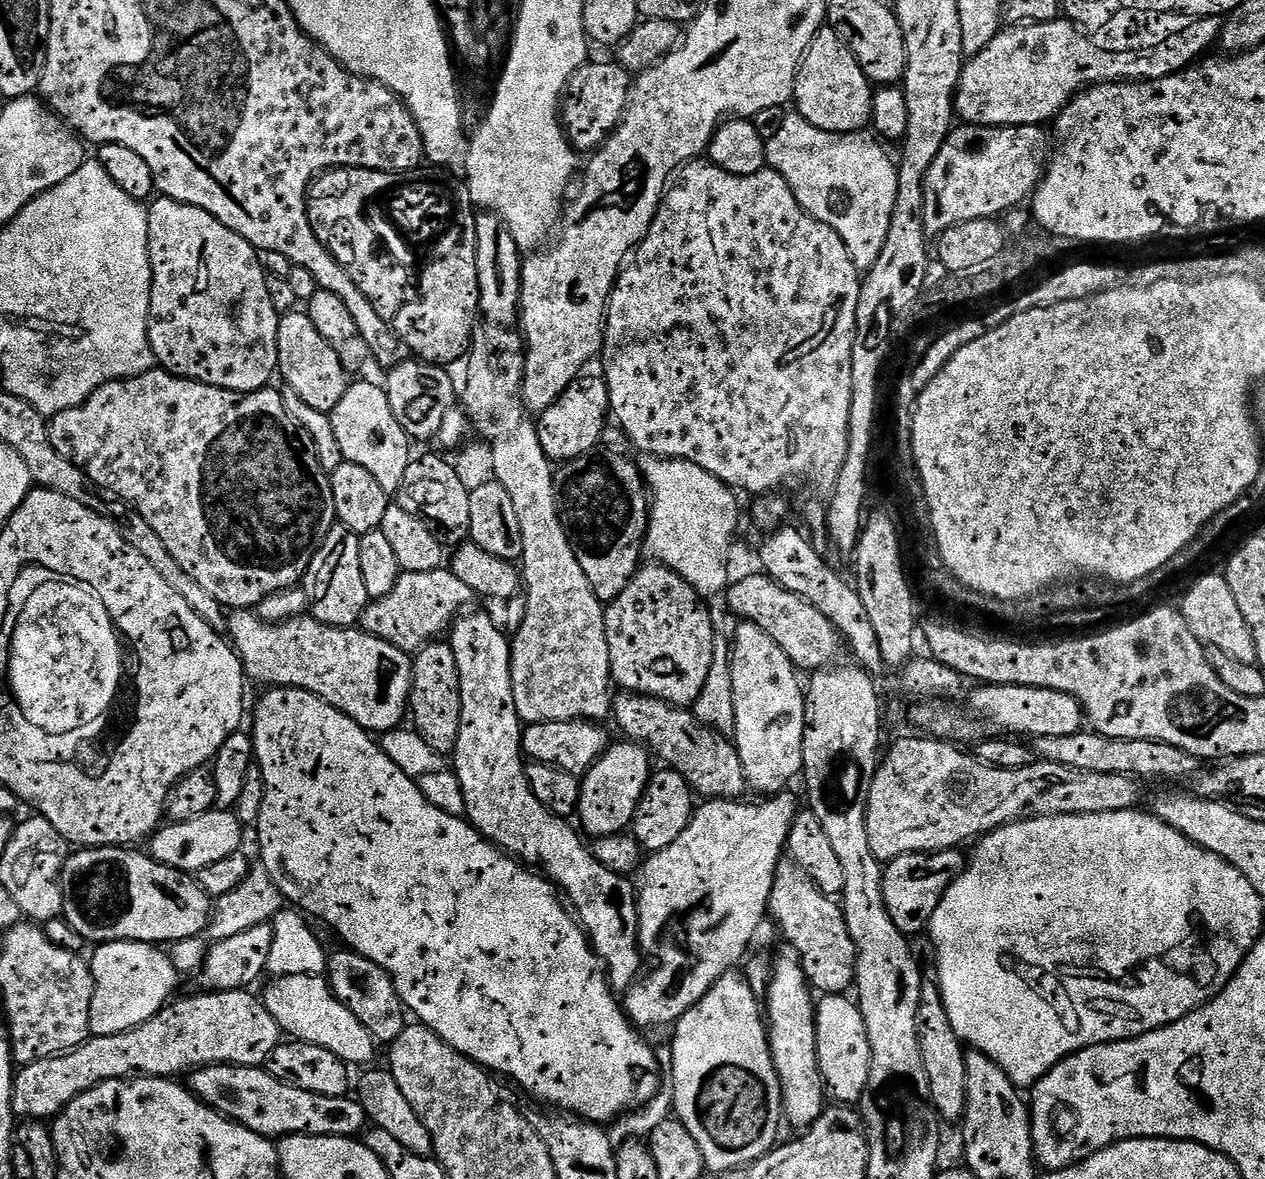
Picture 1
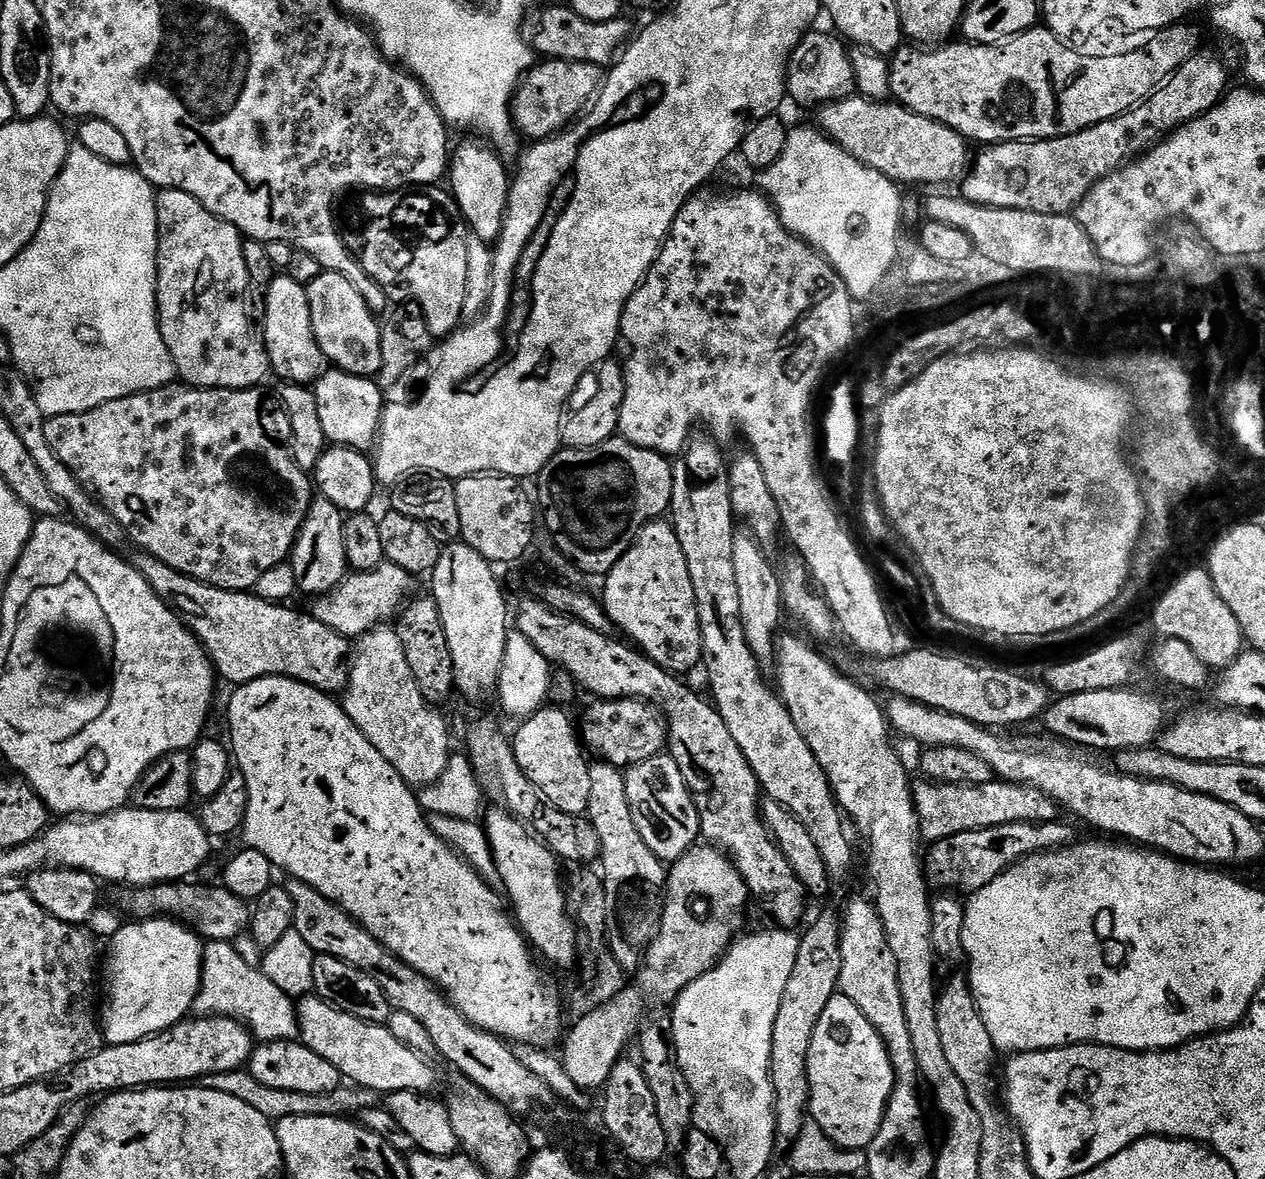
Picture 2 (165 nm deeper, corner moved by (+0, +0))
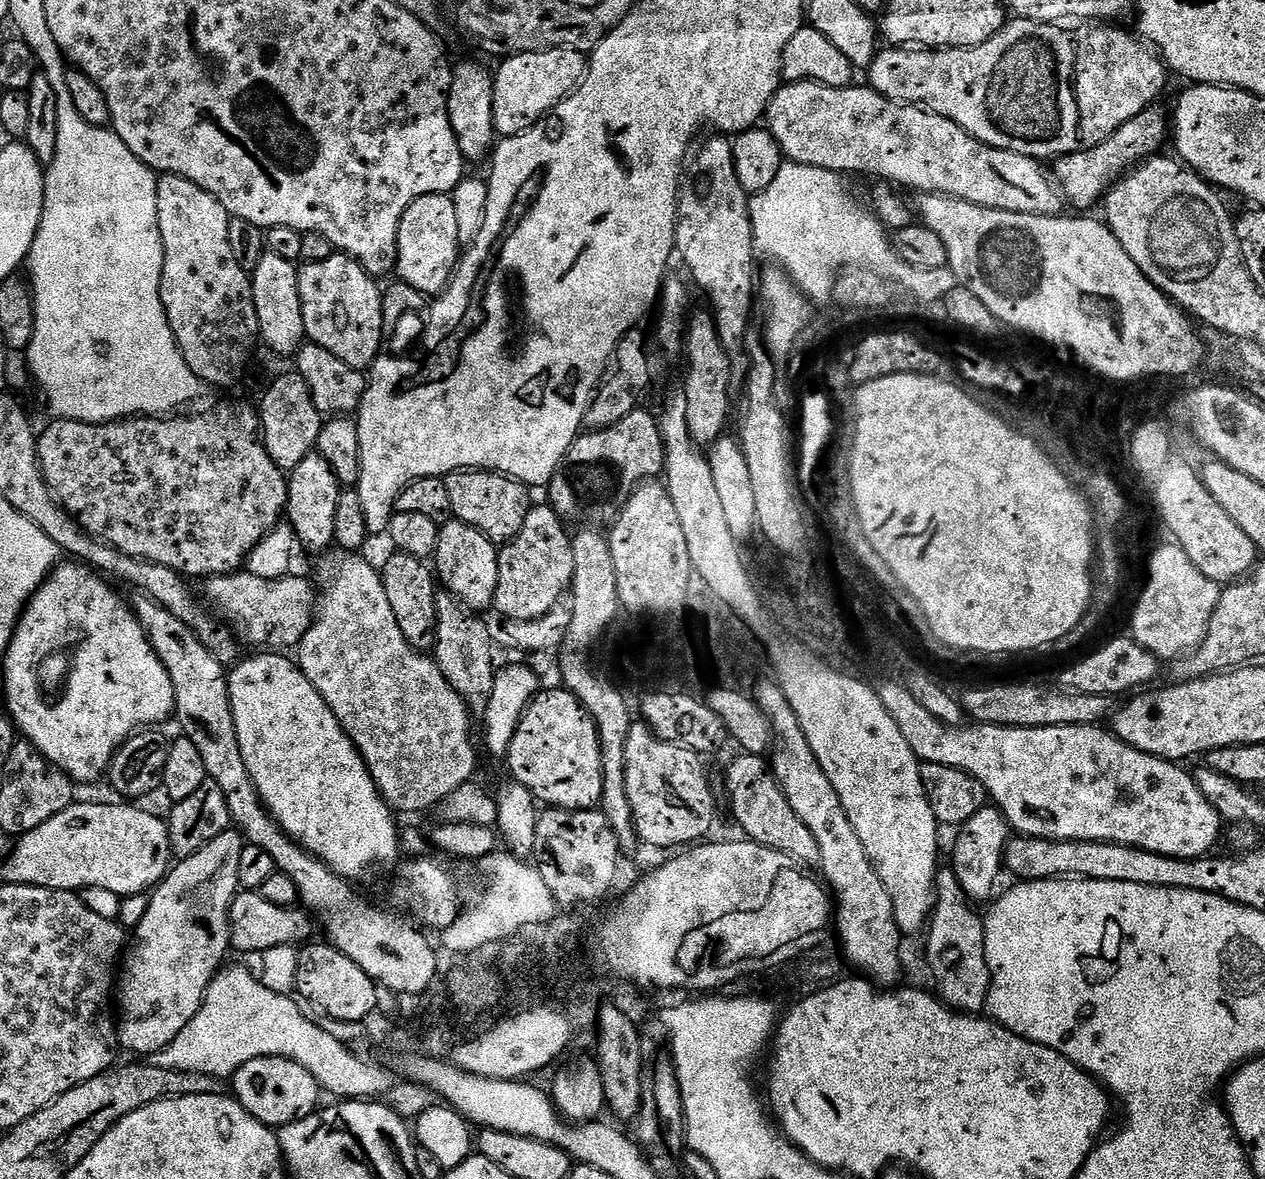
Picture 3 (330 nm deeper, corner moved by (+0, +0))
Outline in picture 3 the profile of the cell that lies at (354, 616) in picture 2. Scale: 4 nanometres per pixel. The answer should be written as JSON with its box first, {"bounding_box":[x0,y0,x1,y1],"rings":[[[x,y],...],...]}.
{"bounding_box":[203,570,318,650],"rings":[[[241,570],[230,576],[209,576],[203,581],[204,596],[212,603],[211,611],[217,617],[225,616],[233,633],[245,645],[257,644],[260,650],[280,650],[285,644],[295,649],[310,630],[318,611],[317,589],[316,592],[312,589],[306,577],[296,575],[258,578],[258,574]]]}

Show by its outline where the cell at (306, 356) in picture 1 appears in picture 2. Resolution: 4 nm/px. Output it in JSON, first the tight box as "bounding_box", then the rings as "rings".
{"bounding_box":[263,274,326,385],"rings":[[[278,274],[274,282],[263,293],[264,337],[271,371],[289,384],[315,385],[326,371],[326,361],[318,342],[314,338],[314,326],[310,322],[308,289],[294,282],[286,274]]]}

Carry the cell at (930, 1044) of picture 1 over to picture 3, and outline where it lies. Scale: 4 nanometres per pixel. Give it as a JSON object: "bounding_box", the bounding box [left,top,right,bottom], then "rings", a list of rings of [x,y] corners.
{"bounding_box":[950,806,1010,902],"rings":[[[986,806],[970,818],[970,822],[955,829],[956,841],[952,844],[950,867],[958,878],[962,890],[973,902],[991,901],[997,895],[996,883],[1000,880],[1000,871],[1006,868],[1006,853],[1010,839],[1008,819],[995,806]]]}

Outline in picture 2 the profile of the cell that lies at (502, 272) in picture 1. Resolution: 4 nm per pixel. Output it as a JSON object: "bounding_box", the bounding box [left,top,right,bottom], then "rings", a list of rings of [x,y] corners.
{"bounding_box":[446,138,510,242],"rings":[[[476,138],[464,139],[468,140],[462,141],[457,148],[455,145],[451,153],[446,180],[452,183],[450,191],[456,200],[459,219],[467,225],[471,235],[494,242],[502,234],[504,215],[508,209],[510,172],[504,169],[505,161],[497,149]]]}

